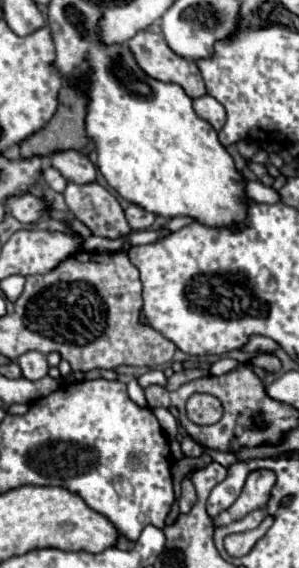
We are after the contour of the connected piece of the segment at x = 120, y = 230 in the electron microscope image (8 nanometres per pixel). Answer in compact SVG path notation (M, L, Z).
M97 181L93 183L67 183L63 191L65 203L83 221L93 235L101 237L123 237L129 233L129 223L125 221L119 201Z

